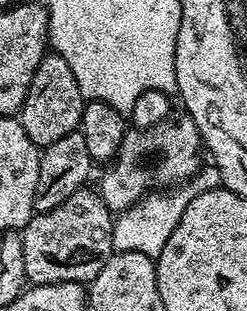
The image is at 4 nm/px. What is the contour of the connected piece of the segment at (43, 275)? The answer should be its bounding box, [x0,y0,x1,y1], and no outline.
[20,186,115,285]

